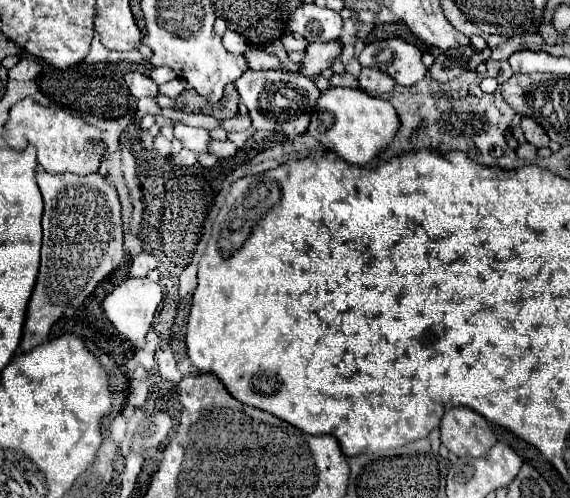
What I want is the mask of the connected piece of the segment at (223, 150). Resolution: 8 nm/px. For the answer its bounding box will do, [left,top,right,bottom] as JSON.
[208,140,236,158]

